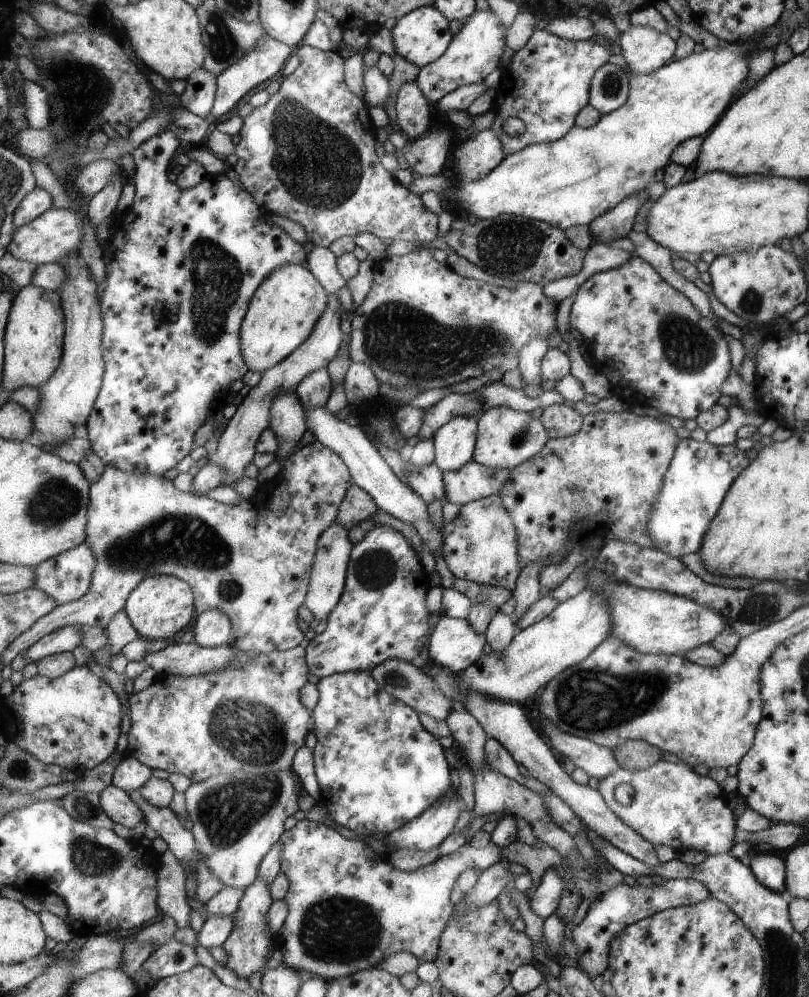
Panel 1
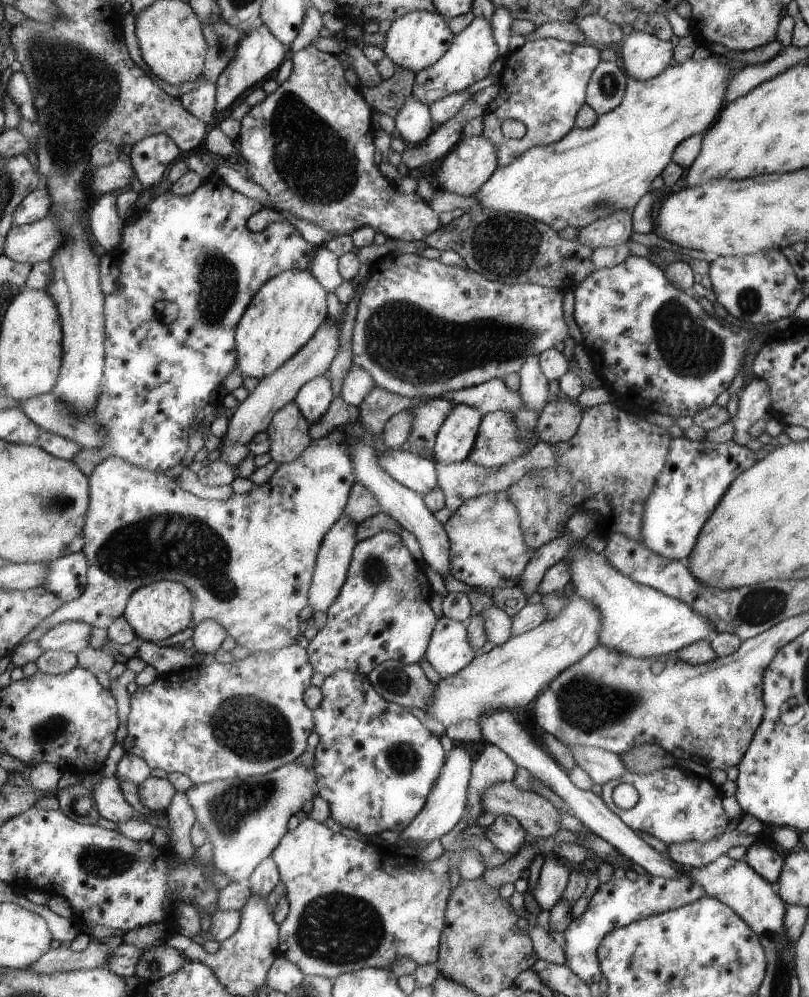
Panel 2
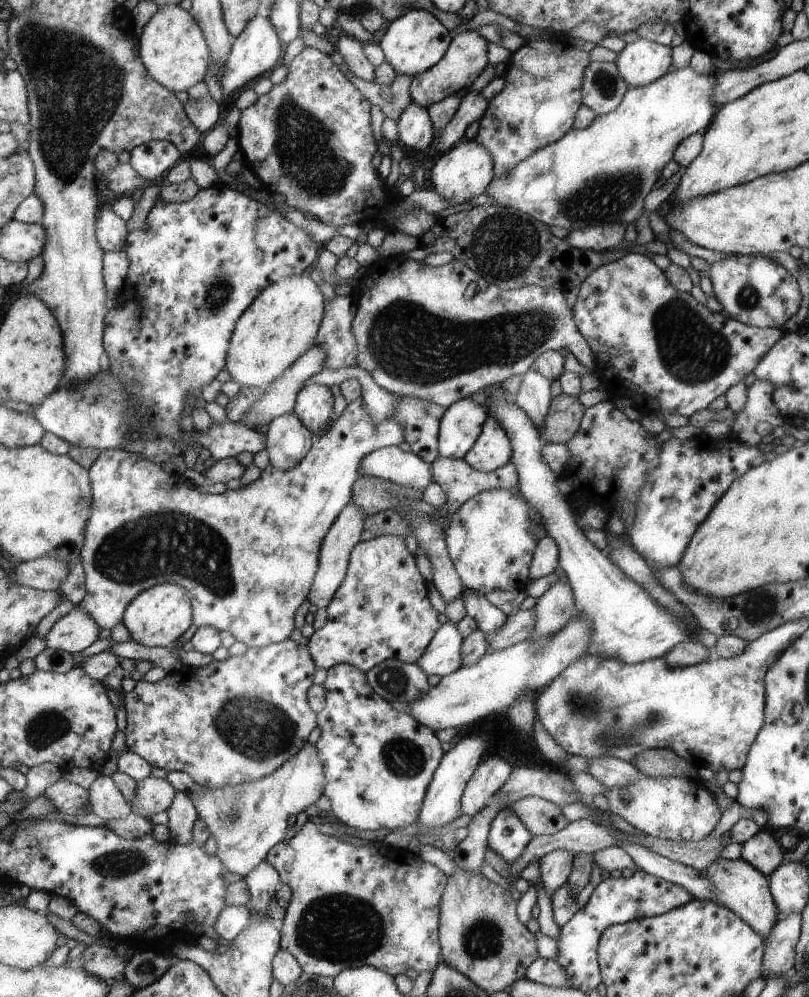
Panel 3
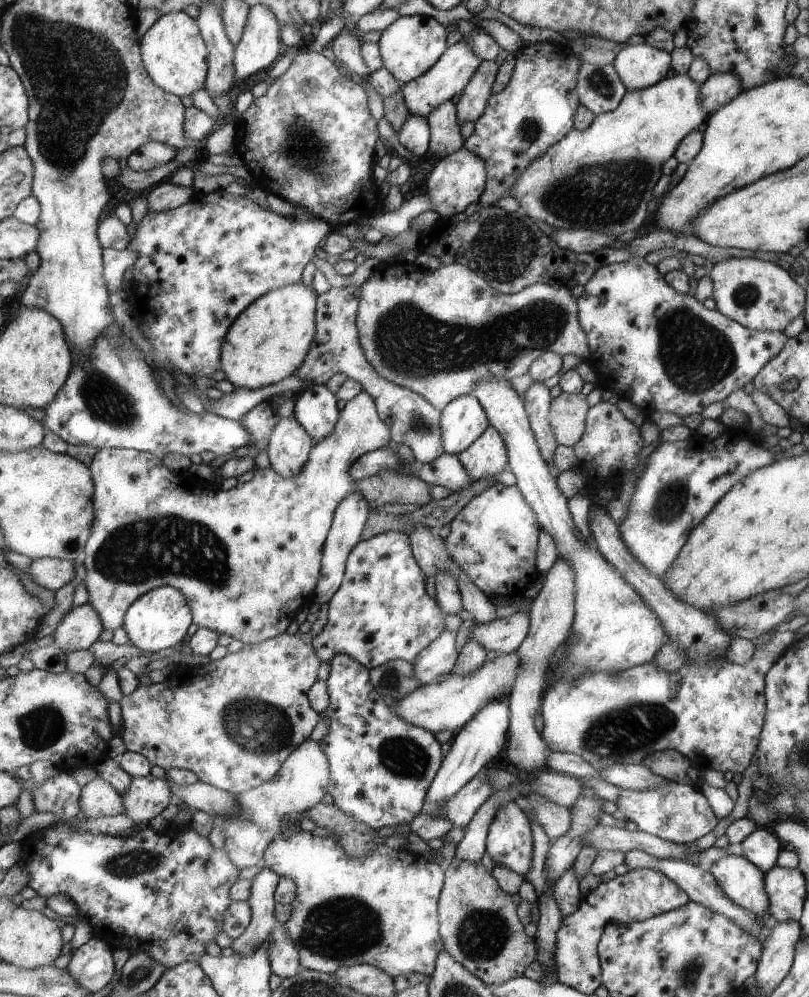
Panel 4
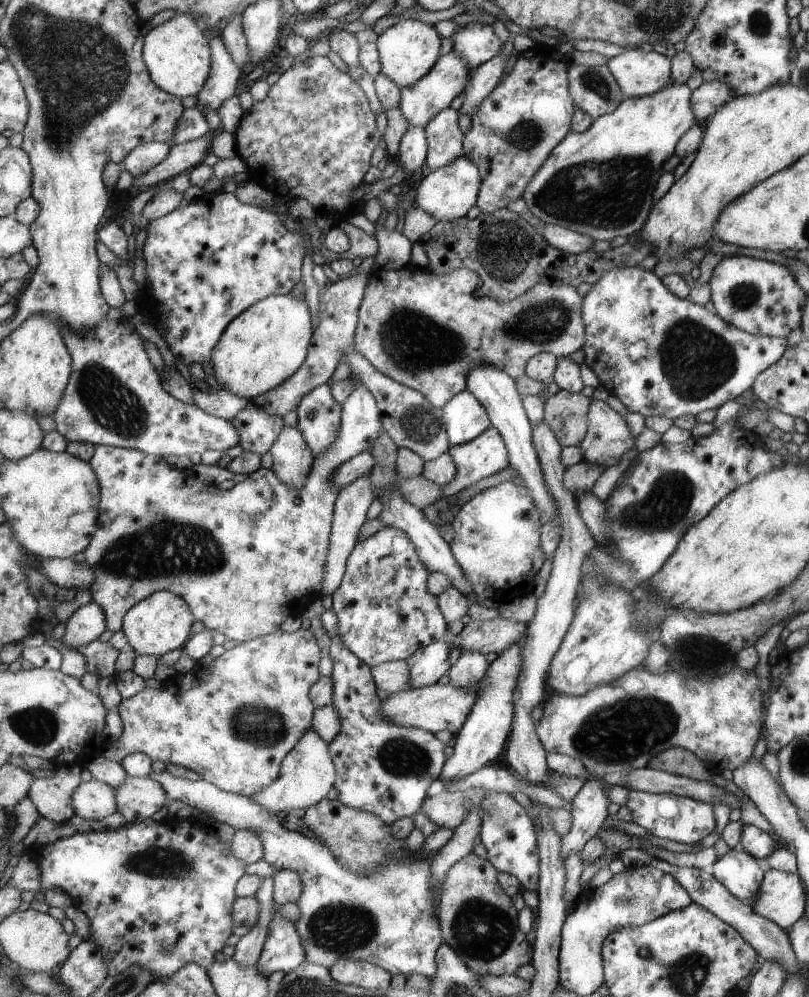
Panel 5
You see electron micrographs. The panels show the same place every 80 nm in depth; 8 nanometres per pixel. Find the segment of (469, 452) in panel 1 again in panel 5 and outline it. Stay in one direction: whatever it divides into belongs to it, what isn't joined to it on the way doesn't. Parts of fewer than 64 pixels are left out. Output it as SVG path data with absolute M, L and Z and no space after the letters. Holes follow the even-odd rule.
M468 388L457 393L443 409L451 447L471 442L492 426L485 404Z

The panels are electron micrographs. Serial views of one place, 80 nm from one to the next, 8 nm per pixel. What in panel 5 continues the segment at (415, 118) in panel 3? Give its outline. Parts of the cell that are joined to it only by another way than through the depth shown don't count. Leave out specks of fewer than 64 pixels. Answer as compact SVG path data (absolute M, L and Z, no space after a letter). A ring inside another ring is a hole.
M410 127L400 144L399 160L406 173L421 170L428 159L428 136L426 128Z

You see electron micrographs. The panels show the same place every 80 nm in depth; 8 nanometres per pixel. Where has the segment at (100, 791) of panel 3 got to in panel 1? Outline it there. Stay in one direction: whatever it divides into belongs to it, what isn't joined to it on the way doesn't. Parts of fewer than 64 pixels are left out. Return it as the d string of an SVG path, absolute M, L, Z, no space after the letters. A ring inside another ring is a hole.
M111 782L100 793L105 812L117 823L128 828L135 828L145 822L143 809L132 799L125 789L119 788Z

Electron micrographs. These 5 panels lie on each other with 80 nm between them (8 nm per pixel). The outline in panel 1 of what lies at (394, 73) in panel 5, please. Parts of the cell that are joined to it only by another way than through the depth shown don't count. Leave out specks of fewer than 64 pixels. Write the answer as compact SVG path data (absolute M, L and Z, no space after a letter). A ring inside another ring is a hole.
M435 6L415 9L398 19L392 28L394 46L391 52L397 52L421 68L439 60L448 51L455 37L449 30L449 21Z

